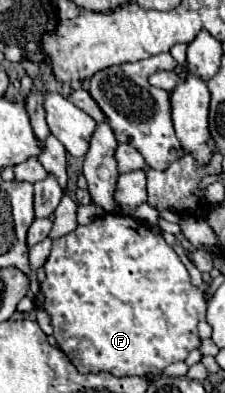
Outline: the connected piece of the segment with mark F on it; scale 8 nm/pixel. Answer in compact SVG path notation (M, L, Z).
M103 214L103 216L95 218L91 224L77 226L73 232L65 234L61 238L55 238L53 246L51 246L51 254L47 256L47 260L43 264L43 270L45 270L45 282L41 282L41 290L45 294L45 310L51 316L55 336L59 338L59 348L69 356L73 366L77 366L77 370L81 370L81 372L93 372L93 374L109 372L113 376L147 376L147 374L159 376L165 366L185 360L187 354L191 350L195 350L201 342L201 338L197 334L197 324L201 318L205 318L205 308L207 308L207 302L205 302L201 290L191 284L187 268L181 264L175 250L163 240L163 236L153 234L149 228L145 228L141 222L137 222L131 216Z

